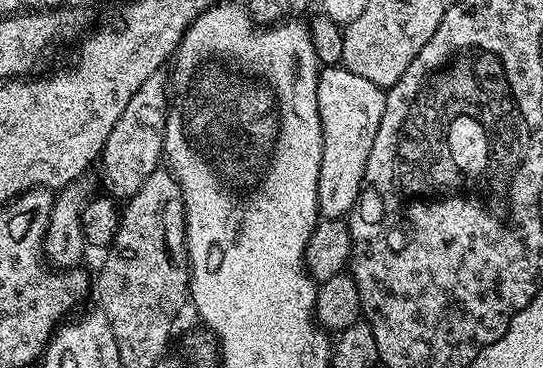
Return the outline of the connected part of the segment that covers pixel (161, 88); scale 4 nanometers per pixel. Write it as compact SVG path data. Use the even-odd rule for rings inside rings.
M161 76L149 77L128 99L124 115L112 127L106 145L102 149L101 164L106 164L106 185L109 196L115 199L129 199L136 196L140 187L150 180L150 176L159 168L163 160L162 136L166 133L166 115L168 112L168 85L161 81ZM167 89L167 97L166 97ZM159 161L159 165L158 165Z

